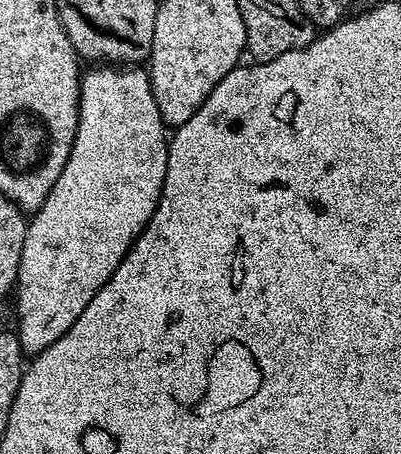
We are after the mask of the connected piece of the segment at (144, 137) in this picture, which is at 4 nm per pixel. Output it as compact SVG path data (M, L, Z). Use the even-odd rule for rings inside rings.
M96 65L91 69L80 77L80 120L66 169L58 173L50 197L28 219L26 241L22 245L22 261L16 278L16 315L20 318L21 349L32 357L54 345L82 317L82 309L110 281L114 269L118 269L136 238L152 220L164 188L169 136L154 101L149 72L121 69L116 65Z

